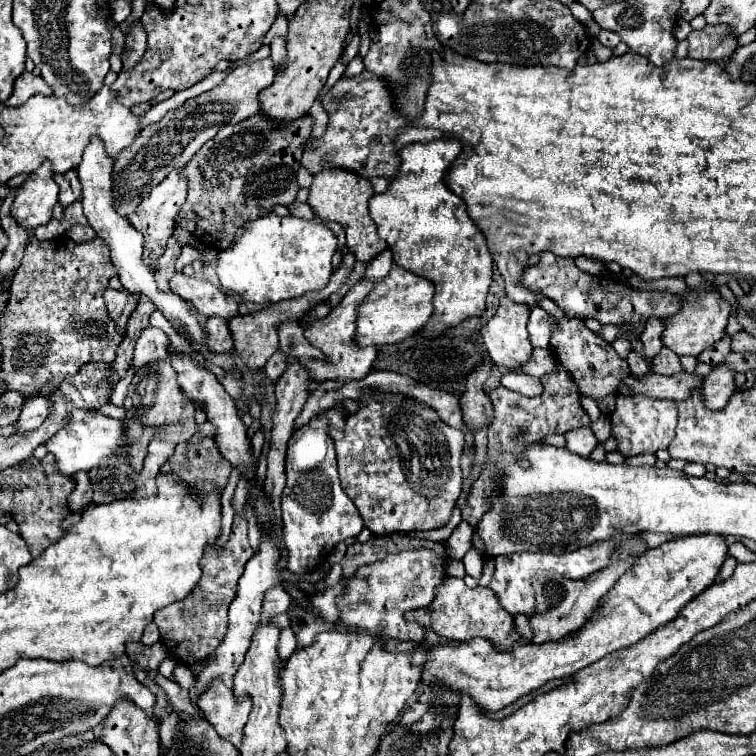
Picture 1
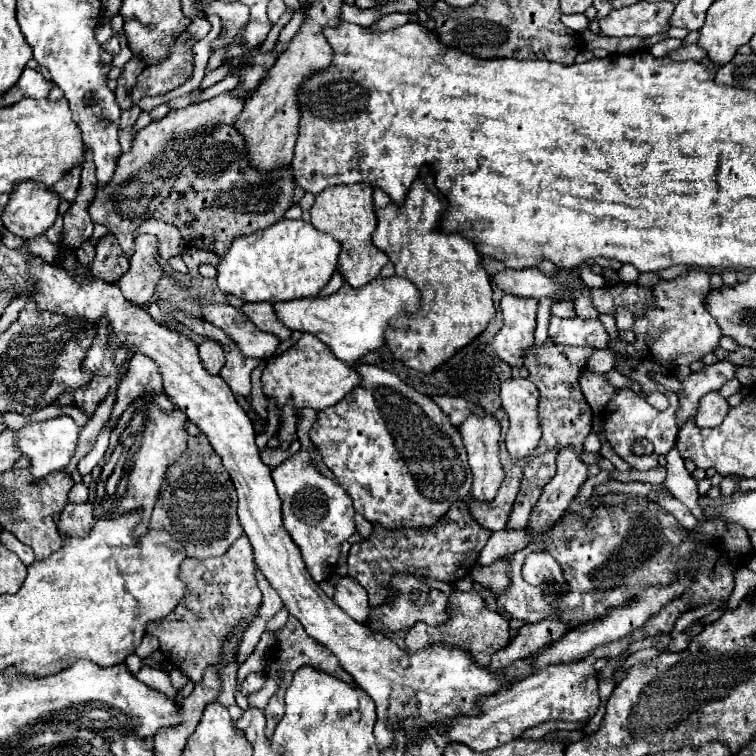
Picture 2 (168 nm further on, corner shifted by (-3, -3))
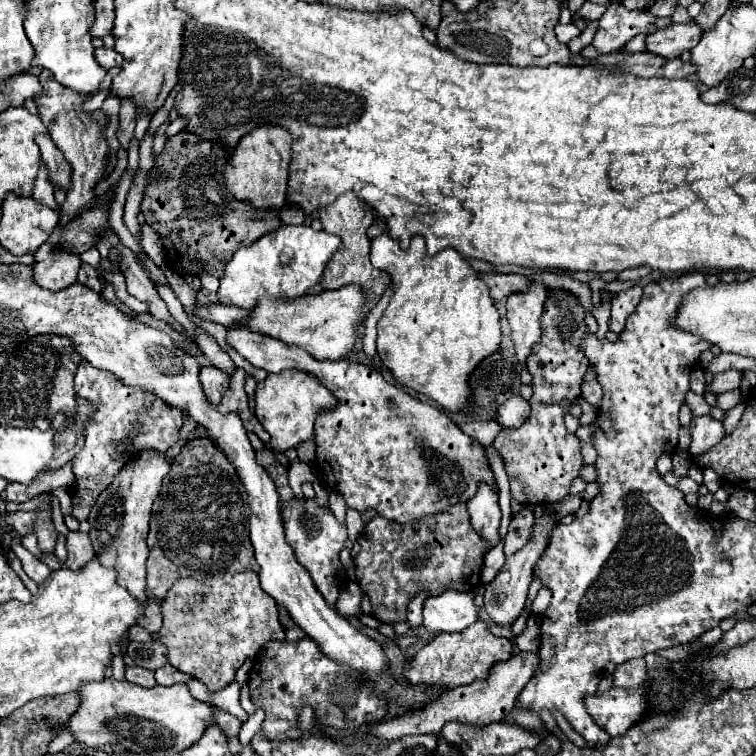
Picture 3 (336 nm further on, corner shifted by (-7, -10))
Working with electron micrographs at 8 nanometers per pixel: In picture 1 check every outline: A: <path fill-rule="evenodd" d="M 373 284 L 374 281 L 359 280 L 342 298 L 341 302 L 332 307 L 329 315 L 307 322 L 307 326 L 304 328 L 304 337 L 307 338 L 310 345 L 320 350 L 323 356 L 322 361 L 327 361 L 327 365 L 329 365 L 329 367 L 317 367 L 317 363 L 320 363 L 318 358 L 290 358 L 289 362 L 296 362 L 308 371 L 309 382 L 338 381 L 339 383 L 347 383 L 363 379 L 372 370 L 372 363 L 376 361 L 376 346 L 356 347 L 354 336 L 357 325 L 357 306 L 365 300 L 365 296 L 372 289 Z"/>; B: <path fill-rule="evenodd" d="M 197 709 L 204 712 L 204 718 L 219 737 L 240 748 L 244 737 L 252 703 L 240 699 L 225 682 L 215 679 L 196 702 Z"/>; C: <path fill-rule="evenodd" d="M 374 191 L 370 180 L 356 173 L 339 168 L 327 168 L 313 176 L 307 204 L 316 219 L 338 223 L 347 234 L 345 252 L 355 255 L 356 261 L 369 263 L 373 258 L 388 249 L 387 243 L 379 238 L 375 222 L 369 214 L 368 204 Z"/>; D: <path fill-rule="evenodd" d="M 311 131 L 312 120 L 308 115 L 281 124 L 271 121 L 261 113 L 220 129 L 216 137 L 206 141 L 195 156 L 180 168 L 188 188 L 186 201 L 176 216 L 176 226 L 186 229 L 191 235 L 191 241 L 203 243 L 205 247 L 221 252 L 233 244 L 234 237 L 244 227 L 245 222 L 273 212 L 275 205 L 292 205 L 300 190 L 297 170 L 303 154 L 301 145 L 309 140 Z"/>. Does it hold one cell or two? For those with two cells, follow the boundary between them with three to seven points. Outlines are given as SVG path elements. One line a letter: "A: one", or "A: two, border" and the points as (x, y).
A: one
B: one
C: one
D: one

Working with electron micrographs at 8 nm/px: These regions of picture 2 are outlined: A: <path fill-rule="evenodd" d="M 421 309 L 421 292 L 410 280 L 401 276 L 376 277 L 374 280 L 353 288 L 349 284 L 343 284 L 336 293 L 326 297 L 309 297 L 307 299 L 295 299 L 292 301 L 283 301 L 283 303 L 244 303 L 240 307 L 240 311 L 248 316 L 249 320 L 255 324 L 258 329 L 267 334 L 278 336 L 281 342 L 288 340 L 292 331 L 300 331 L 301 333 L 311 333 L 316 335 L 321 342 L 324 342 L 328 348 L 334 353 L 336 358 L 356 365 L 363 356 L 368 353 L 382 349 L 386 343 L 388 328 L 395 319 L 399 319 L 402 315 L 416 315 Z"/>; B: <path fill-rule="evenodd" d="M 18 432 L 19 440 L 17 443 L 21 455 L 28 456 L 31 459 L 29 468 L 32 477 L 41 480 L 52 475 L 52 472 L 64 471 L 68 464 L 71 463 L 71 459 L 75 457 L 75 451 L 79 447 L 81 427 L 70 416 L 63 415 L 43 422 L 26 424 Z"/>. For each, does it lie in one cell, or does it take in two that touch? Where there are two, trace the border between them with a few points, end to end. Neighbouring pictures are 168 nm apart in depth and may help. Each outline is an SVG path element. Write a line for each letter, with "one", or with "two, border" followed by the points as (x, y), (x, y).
A: two, border (273, 305), (273, 309), (279, 319), (292, 330)
B: one

